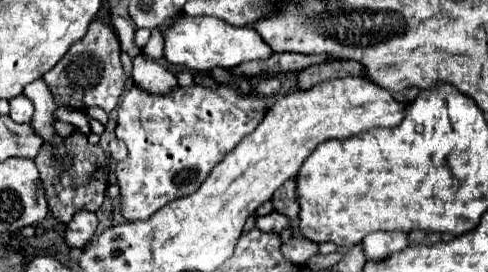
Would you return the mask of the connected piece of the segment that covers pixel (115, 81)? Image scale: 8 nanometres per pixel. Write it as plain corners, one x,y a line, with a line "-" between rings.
93,21
86,35
78,43
74,43
70,51
42,79
50,85
50,91
54,93
58,105
74,109
100,107
110,113
118,105
128,81
128,75
122,69
120,41
116,37
116,31
107,24

